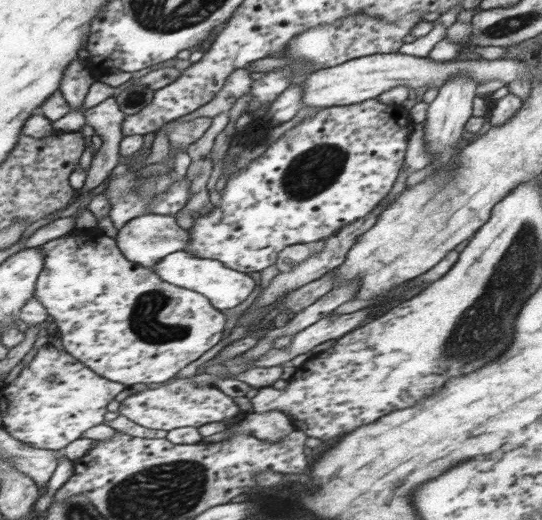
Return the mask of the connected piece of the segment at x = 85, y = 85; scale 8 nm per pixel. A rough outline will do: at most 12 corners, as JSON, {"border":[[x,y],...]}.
{"border":[[78,59],[64,69],[59,89],[70,108],[80,110],[92,71]]}

